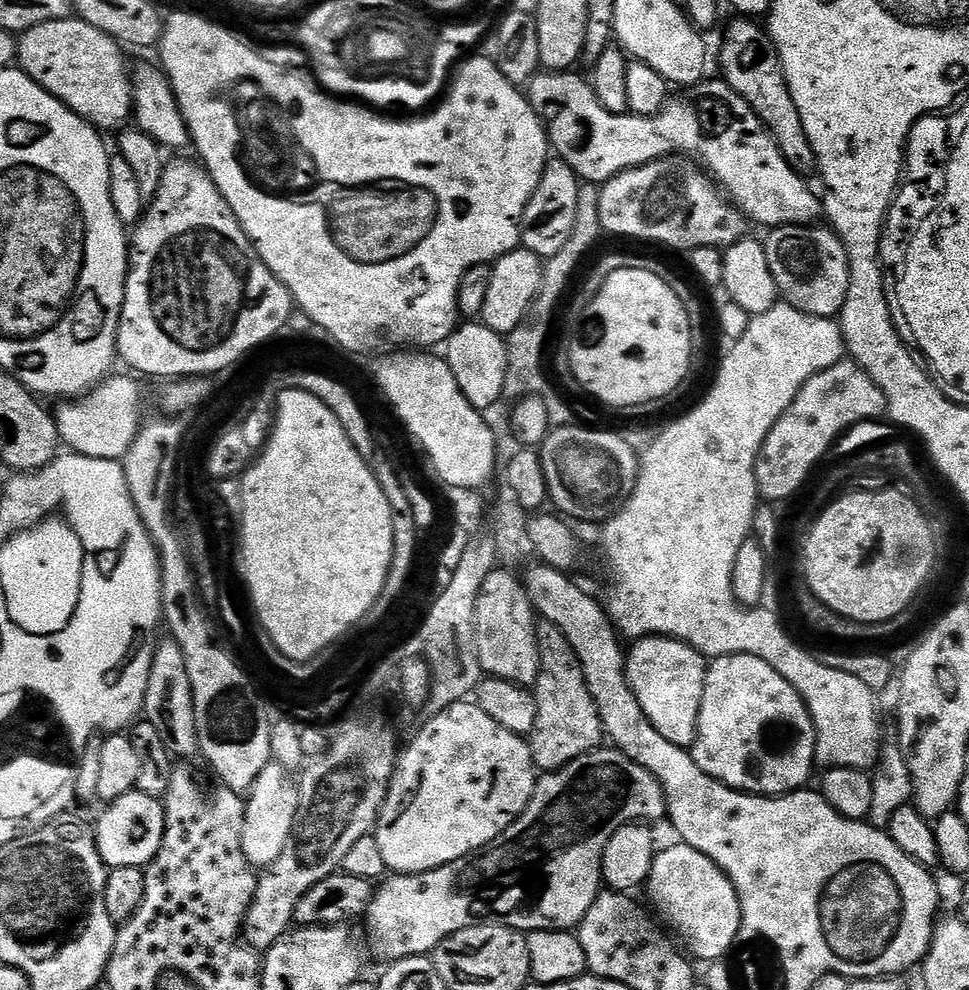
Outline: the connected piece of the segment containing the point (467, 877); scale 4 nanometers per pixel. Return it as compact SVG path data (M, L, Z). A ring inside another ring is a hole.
M604 746L595 752L587 752L582 758L570 762L564 768L559 768L557 772L543 773L536 781L536 789L526 806L526 810L502 835L494 838L494 842L490 842L486 846L479 848L478 851L458 858L446 866L438 866L433 872L409 872L407 874L389 875L373 891L372 901L369 902L366 913L368 928L372 931L372 948L378 955L385 956L385 961L391 962L393 960L401 960L407 956L428 956L443 940L450 938L450 934L454 934L458 930L466 930L475 924L501 924L502 926L516 928L519 932L525 934L530 932L558 932L561 930L575 929L582 922L586 910L590 910L590 906L602 891L602 873L600 867L602 866L602 858L604 857L604 851L610 842L610 838L617 830L627 824L653 822L652 820L663 821L667 811L668 807L664 801L662 786L658 782L658 778L654 774L650 774L650 770L638 766L638 762L626 758L612 746Z

